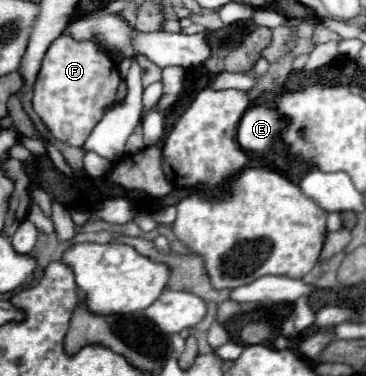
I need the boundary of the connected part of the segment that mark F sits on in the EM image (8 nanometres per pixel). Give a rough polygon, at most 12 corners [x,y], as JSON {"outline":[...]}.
{"outline":[[59,36],[33,110],[81,146],[115,102],[117,68],[95,40]]}

